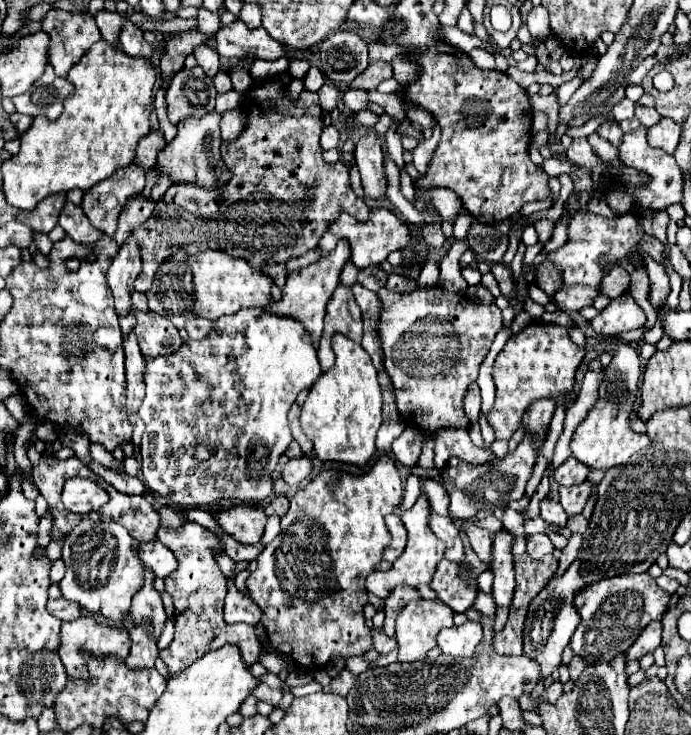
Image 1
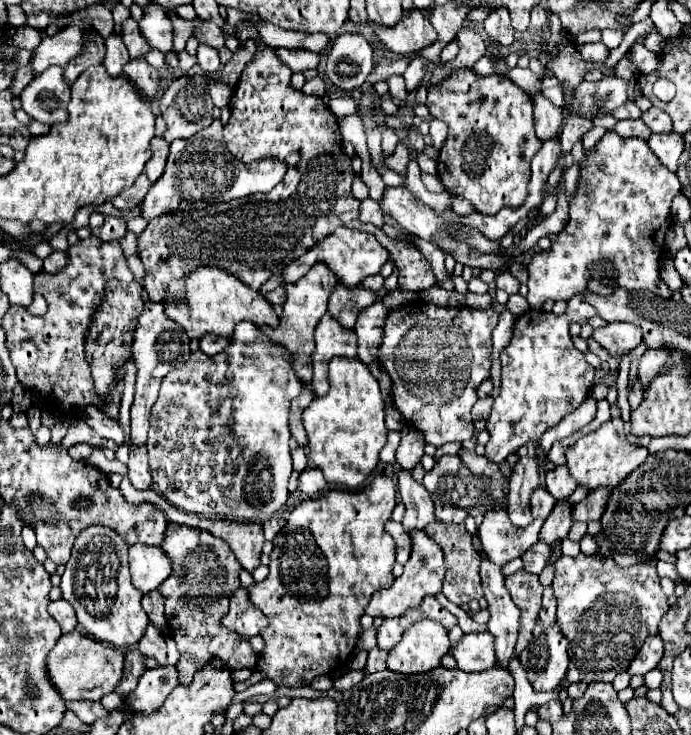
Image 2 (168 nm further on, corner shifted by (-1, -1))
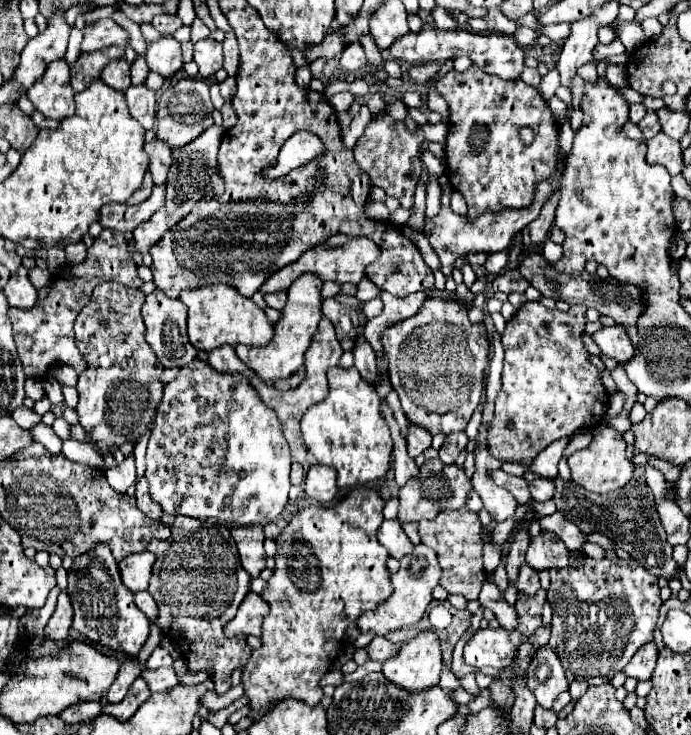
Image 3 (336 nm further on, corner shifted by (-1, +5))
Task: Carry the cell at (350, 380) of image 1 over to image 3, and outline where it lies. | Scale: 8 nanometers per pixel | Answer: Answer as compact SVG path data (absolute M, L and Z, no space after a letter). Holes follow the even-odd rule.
M330 368L328 370L328 396L310 406L302 416L302 438L308 450L314 454L318 464L332 466L338 472L338 486L352 488L356 484L366 484L380 480L388 474L392 442L386 422L378 416L378 394L362 382L358 370L352 368Z

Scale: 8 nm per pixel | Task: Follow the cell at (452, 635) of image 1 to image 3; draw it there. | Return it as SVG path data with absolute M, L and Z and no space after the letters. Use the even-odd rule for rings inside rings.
M486 628L478 630L464 646L464 660L468 666L490 666L502 670L512 664L518 648L526 642L526 636L518 630Z

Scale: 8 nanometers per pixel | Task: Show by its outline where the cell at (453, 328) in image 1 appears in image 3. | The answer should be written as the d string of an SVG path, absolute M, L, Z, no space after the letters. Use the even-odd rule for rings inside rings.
M426 298L412 318L384 332L382 346L390 362L390 384L402 400L406 418L430 434L464 430L484 394L484 372L492 354L486 326L468 320L466 304L452 298Z

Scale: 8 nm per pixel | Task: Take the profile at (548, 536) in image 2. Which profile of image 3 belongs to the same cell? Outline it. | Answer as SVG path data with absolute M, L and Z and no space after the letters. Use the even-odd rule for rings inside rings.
M542 530L536 538L530 540L530 546L526 550L526 564L536 572L544 572L552 568L566 568L568 548L554 532Z

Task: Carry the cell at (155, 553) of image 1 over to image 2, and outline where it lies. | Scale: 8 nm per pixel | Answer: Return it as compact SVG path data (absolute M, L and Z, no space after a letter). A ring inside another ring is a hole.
M132 544L130 574L136 588L142 592L156 590L172 572L172 558L160 546Z

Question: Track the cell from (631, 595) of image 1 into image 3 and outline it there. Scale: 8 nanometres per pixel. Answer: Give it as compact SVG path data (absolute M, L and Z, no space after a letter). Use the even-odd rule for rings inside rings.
M586 558L582 568L552 570L548 602L554 612L550 648L556 650L568 682L586 680L590 686L610 682L634 652L652 640L662 604L658 578L636 562L612 564L608 558Z

